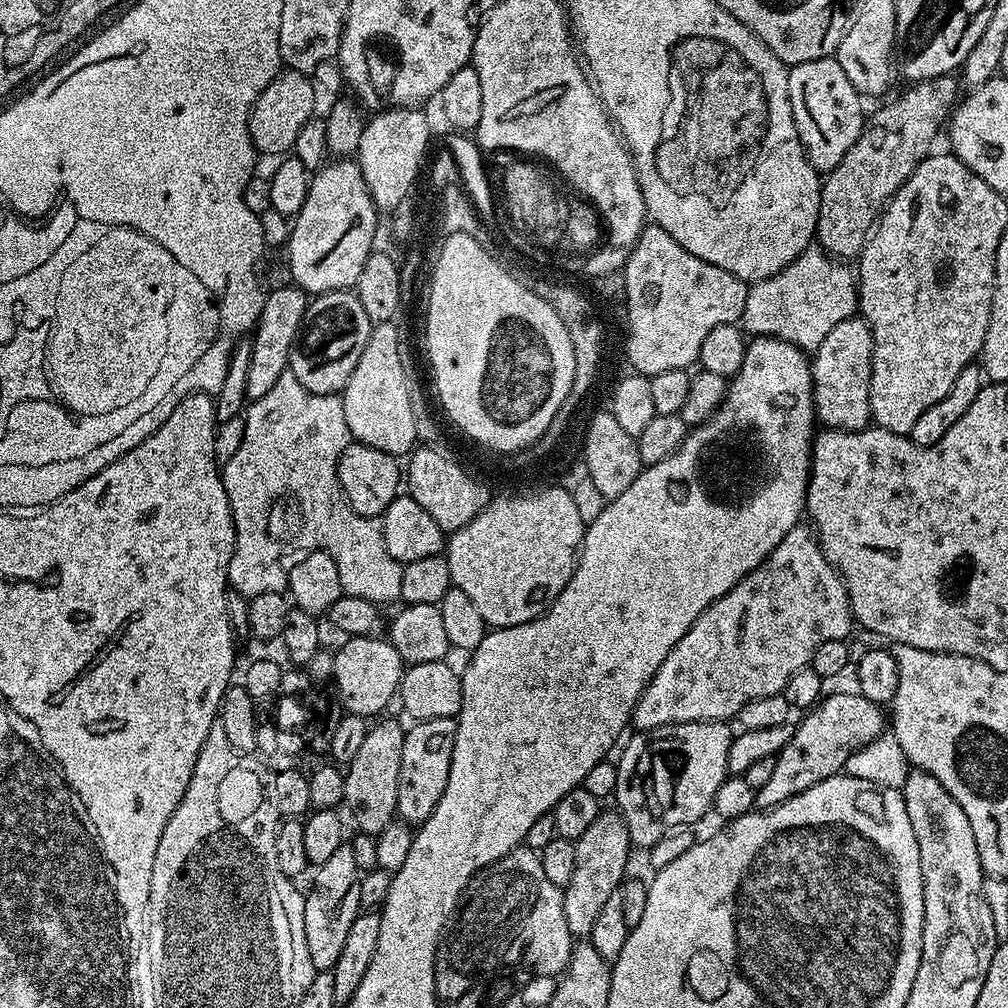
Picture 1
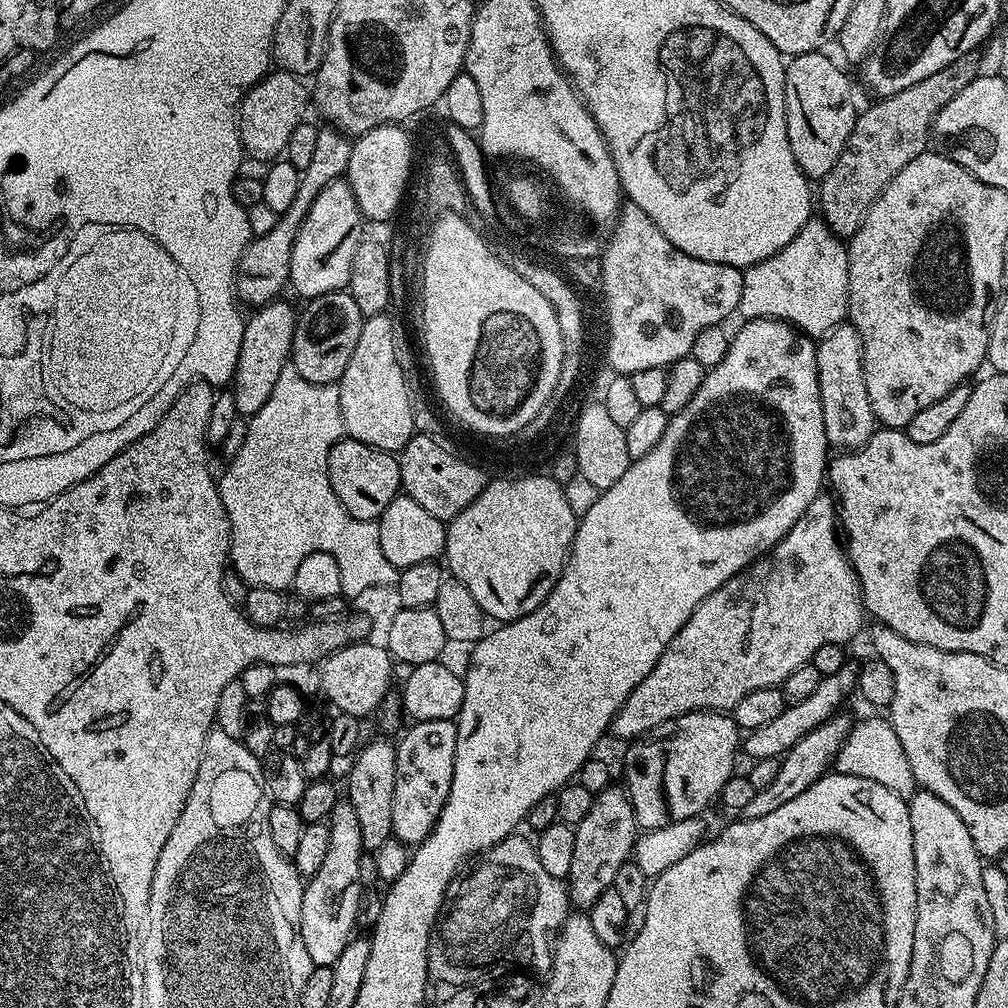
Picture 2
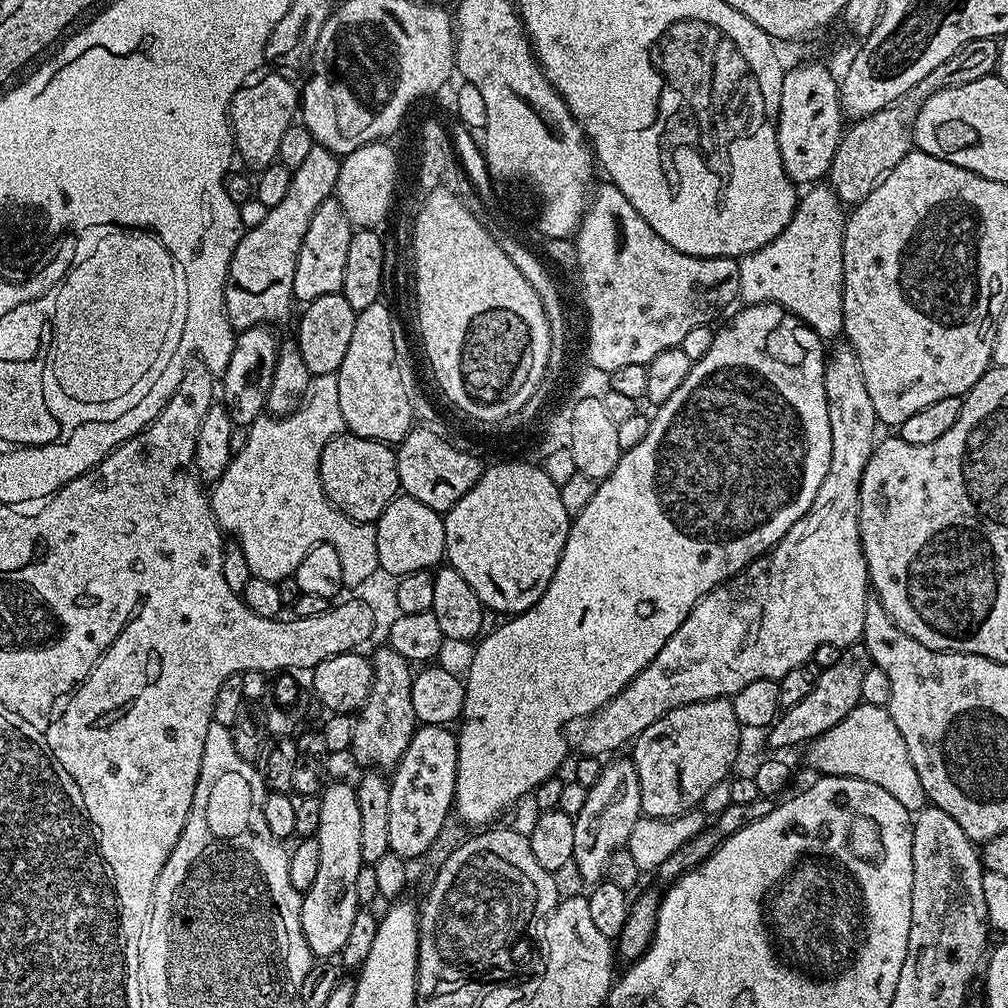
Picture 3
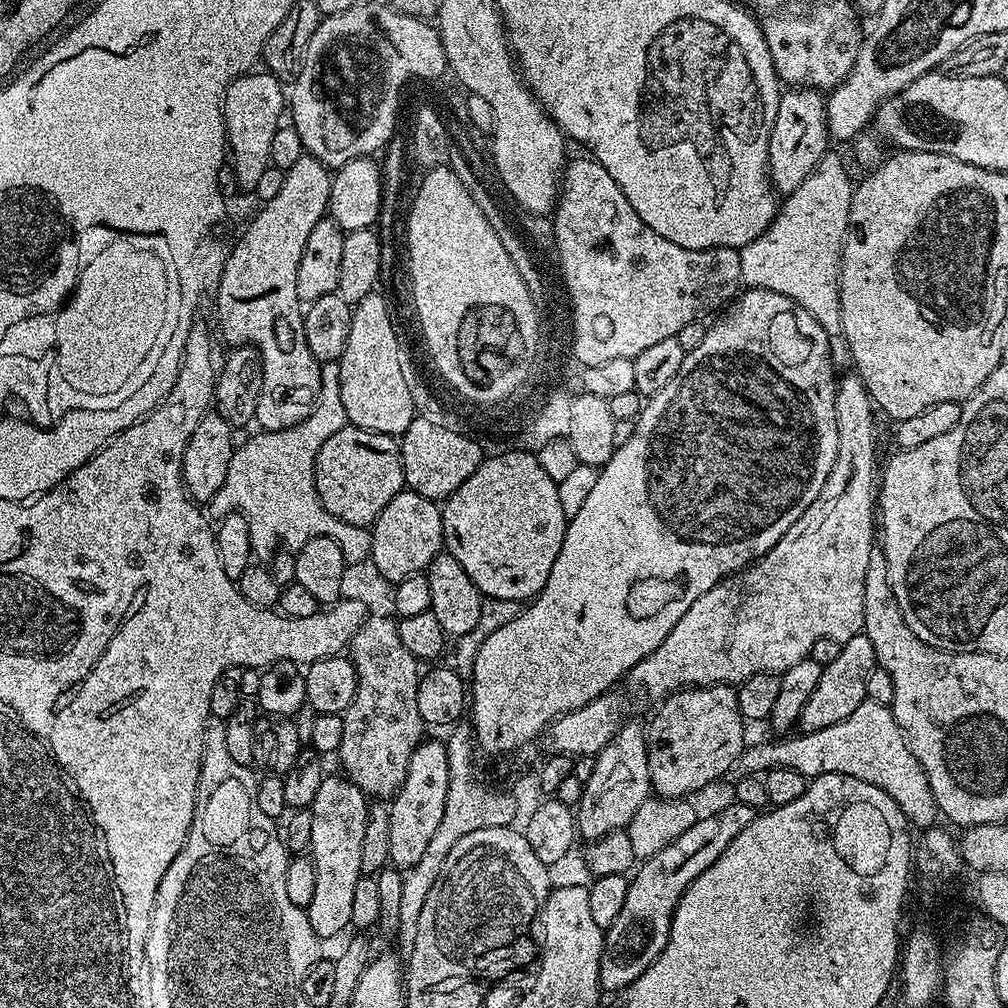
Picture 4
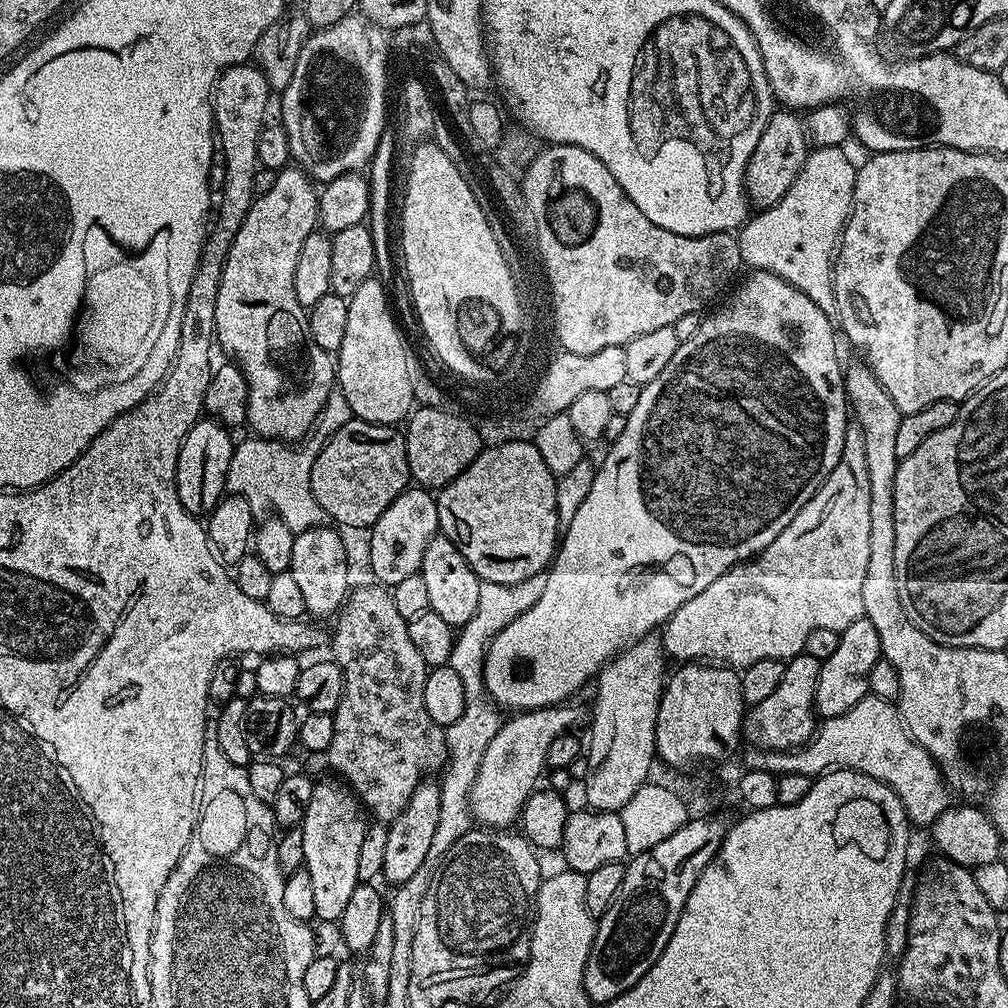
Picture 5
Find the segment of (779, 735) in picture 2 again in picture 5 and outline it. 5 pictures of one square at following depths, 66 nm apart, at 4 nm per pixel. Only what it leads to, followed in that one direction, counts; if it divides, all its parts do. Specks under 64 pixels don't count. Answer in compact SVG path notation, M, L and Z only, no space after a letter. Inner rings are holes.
M863 618L850 622L850 626L846 626L846 630L840 633L834 654L830 654L830 658L826 658L820 665L816 687L817 717L824 720L838 718L838 714L846 714L850 706L869 695L870 670L874 670L880 659L880 643L874 625Z

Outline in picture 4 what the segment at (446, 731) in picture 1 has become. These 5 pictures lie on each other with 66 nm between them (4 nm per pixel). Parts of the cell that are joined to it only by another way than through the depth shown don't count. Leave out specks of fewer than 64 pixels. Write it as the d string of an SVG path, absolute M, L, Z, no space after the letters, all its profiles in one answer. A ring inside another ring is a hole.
M425 738L414 750L410 766L402 786L391 797L388 817L390 818L391 867L407 870L419 862L438 822L442 822L442 810L446 807L446 786L448 785L448 763L446 762L446 743L443 739Z

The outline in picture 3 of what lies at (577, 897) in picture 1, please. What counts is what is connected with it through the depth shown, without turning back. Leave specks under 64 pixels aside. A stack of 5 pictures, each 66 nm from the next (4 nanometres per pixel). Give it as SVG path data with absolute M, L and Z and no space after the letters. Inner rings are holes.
M620 758L609 759L601 767L598 778L588 788L586 804L574 817L572 864L588 886L595 886L605 879L615 852L627 845L630 830L634 830L634 826L640 821L642 815L638 774L634 770L632 761L628 758L616 759Z

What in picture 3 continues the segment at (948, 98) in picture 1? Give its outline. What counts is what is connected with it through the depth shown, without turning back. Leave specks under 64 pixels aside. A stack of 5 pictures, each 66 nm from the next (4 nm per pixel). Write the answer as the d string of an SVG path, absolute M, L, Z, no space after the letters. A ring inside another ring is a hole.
M978 38L974 42L966 42L966 46L962 46L949 60L942 62L938 70L930 70L930 74L926 74L926 78L922 78L918 86L906 90L902 98L874 114L853 119L845 127L838 150L834 150L832 165L826 177L841 204L861 204L866 194L870 194L870 190L880 184L881 178L890 170L894 170L894 166L898 166L898 162L902 162L908 152L913 151L912 122L916 119L921 104L926 98L930 98L930 94L943 88L957 88L966 82L978 82L978 78L993 75L999 49L1000 45L995 39Z

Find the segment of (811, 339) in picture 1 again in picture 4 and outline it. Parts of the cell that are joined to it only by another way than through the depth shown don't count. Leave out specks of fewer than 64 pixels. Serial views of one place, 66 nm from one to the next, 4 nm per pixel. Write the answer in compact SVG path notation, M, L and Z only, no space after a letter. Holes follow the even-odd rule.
M825 154L818 162L818 166L814 166L812 173L804 179L802 186L798 186L798 190L789 192L783 197L782 203L776 209L776 216L772 219L768 228L758 238L754 238L751 242L745 244L743 248L739 249L739 254L740 278L748 288L765 288L766 290L774 290L778 294L786 294L786 298L798 302L798 306L802 306L808 311L822 326L822 330L828 332L829 337L836 338L841 335L840 319L842 318L842 310L840 309L840 248L844 245L844 231L848 228L854 180L848 177L848 172L844 169L843 162L838 157L832 155Z

